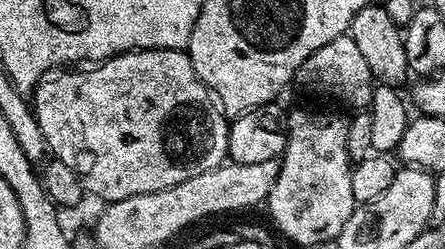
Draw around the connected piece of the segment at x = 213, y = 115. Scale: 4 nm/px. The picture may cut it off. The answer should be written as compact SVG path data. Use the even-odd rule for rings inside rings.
M135 49L128 53L118 53L92 67L81 67L78 73L61 71L56 75L46 76L37 82L31 95L31 108L37 117L39 131L43 131L45 148L56 160L67 163L75 175L79 175L81 186L86 194L102 197L102 202L122 201L131 195L163 191L167 187L175 187L175 183L183 183L183 179L191 179L195 175L203 175L203 171L211 171L215 167L226 164L229 155L229 126L227 114L221 108L216 97L209 92L204 83L197 78L188 52L180 49Z

